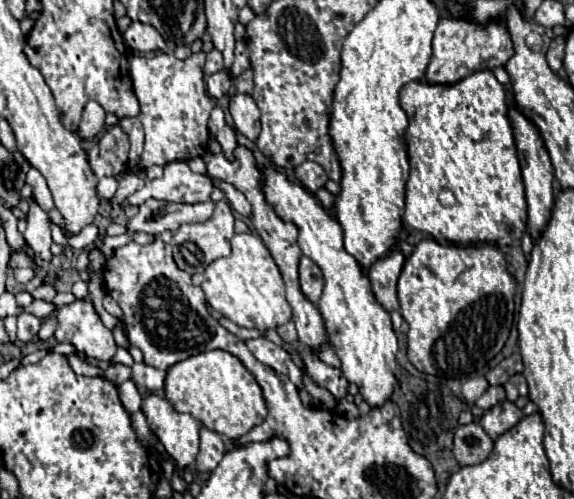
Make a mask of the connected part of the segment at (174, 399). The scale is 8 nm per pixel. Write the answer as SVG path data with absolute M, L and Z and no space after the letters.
M226 350L202 352L170 366L164 382L164 396L178 412L192 414L208 430L214 430L228 440L238 440L248 434L248 430L264 422L264 414L268 414L260 384L252 378L252 372Z

